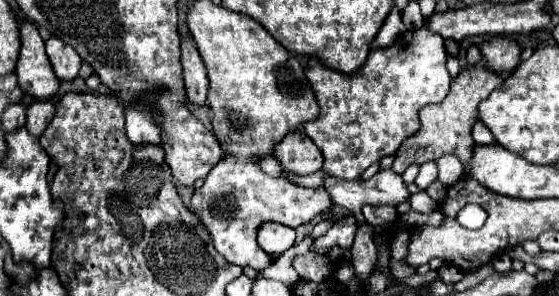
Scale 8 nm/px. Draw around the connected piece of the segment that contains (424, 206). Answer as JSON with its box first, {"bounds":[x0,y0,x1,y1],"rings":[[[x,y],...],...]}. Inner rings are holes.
{"bounds":[410,191,434,213],"rings":[[[420,191],[416,195],[412,195],[410,199],[410,207],[418,213],[432,213],[434,211],[434,199],[428,197],[426,191]]]}

